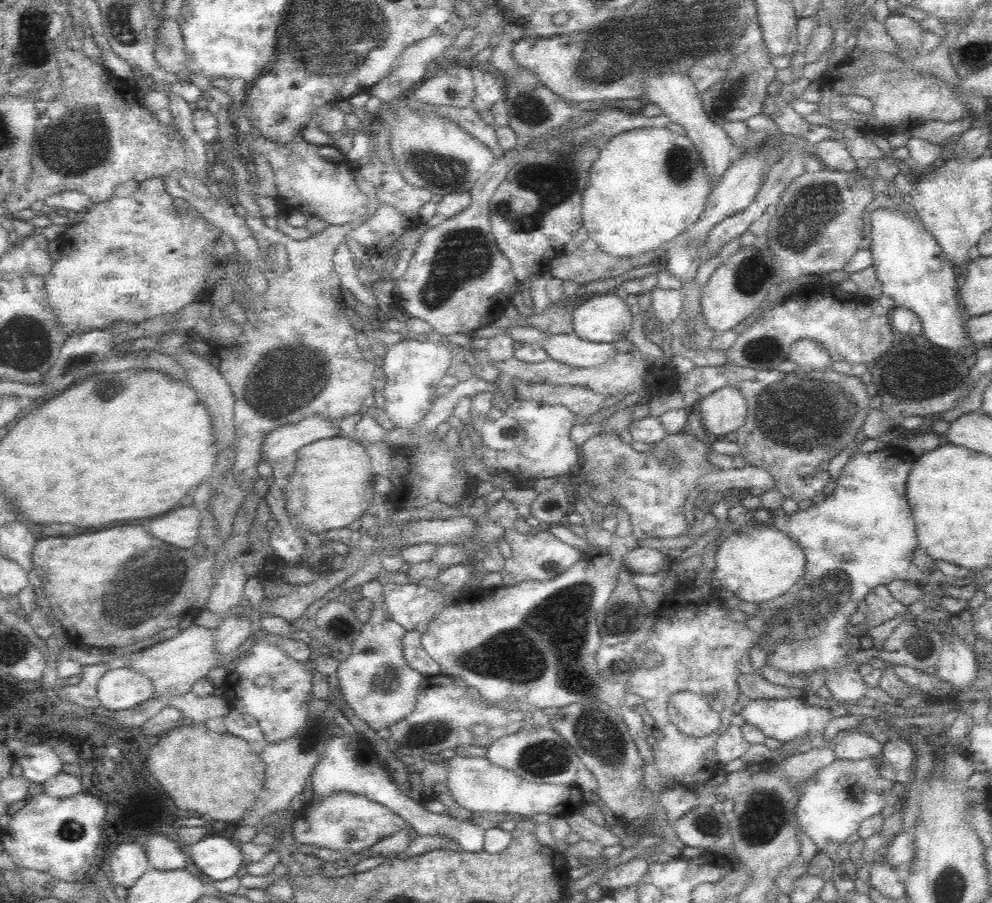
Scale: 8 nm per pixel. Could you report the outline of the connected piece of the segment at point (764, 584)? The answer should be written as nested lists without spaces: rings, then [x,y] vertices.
[[[744,524],[740,530],[730,534],[722,541],[715,558],[716,566],[711,572],[713,591],[734,596],[733,600],[756,602],[756,604],[786,594],[796,585],[804,572],[804,568],[806,568],[806,557],[802,547],[773,526],[746,526]]]

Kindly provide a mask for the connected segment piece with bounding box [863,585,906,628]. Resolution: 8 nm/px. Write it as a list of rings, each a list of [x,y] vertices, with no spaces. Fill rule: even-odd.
[[[878,586],[866,596],[869,610],[865,614],[864,627],[874,627],[895,616],[906,613],[906,606],[896,601],[887,586]]]

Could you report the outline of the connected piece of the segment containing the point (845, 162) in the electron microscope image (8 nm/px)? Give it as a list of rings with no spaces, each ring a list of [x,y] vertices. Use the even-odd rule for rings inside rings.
[[[832,138],[821,140],[816,144],[814,155],[826,169],[856,171],[859,166],[842,140]]]

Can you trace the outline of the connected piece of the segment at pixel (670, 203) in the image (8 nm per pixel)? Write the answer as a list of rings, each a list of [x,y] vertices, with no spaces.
[[[662,126],[636,128],[632,132],[614,136],[599,156],[589,170],[589,179],[583,192],[582,224],[588,230],[592,243],[606,254],[630,257],[658,250],[662,244],[676,238],[682,230],[694,225],[704,212],[712,178],[708,176],[698,150],[693,148],[689,138],[678,136]]]

